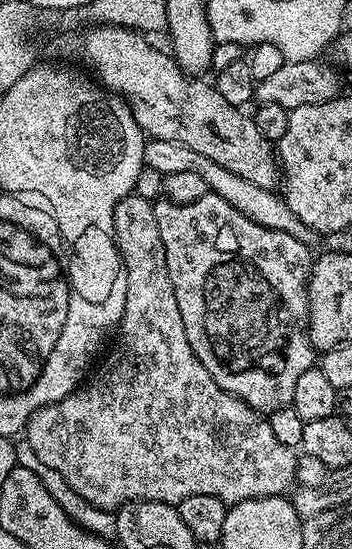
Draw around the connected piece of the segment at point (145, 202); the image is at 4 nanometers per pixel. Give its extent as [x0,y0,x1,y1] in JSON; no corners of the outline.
[23,195,298,511]

